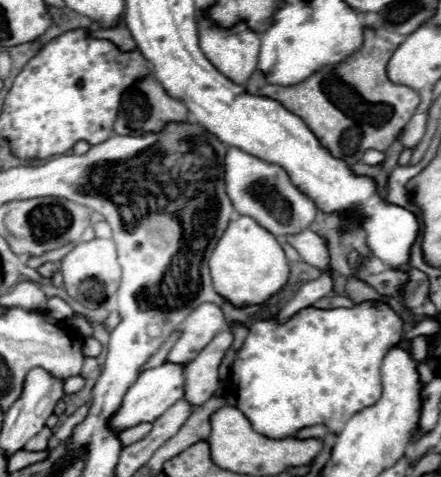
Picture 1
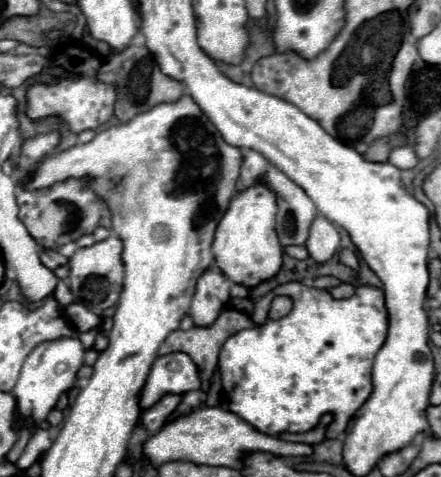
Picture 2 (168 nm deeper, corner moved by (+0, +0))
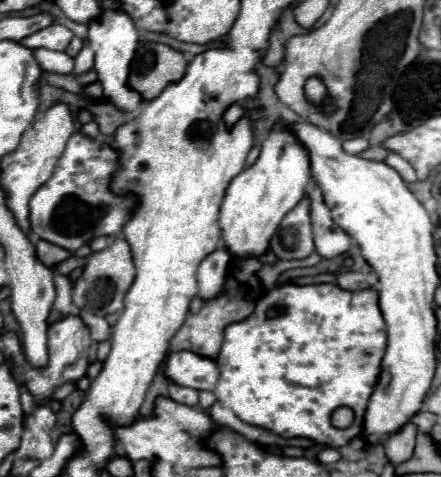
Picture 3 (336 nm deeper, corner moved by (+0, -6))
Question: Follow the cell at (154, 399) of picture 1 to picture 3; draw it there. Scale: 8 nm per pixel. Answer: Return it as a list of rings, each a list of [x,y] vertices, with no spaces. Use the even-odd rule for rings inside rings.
[[[176,351],[168,357],[166,377],[198,391],[214,391],[220,371],[214,359],[196,355],[192,351]]]

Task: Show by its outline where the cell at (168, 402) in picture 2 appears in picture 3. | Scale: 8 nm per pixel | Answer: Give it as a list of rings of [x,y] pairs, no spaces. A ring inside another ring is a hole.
[[[170,383],[168,391],[170,391],[170,399],[176,399],[178,403],[186,403],[188,407],[198,407],[198,391],[196,389]]]

